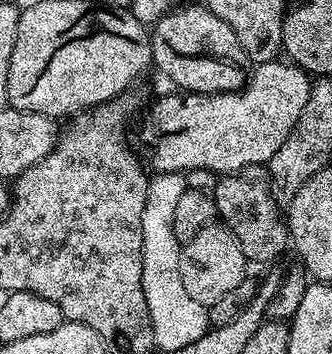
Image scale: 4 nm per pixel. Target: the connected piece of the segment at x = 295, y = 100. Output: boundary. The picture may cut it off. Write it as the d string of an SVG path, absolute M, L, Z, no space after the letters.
M280 59L261 61L249 72L244 86L229 93L171 91L165 97L158 98L149 107L140 125L140 138L134 141L134 145L153 174L185 174L192 169L205 169L212 174L223 175L251 165L267 166L274 151L286 143L290 131L296 126L311 90L309 74L297 65Z

